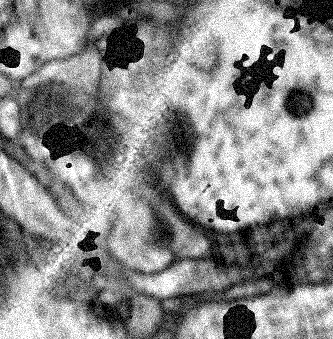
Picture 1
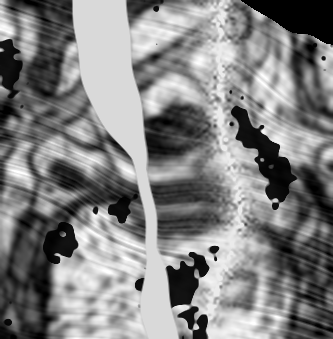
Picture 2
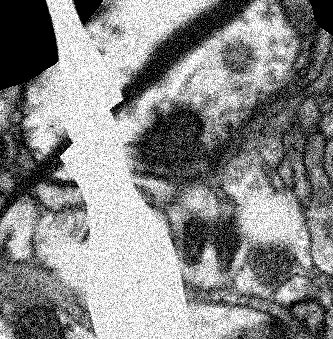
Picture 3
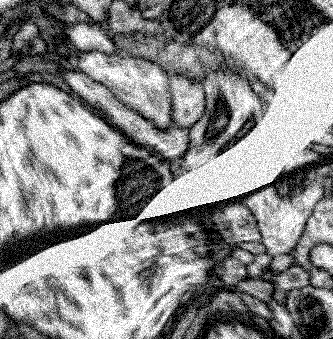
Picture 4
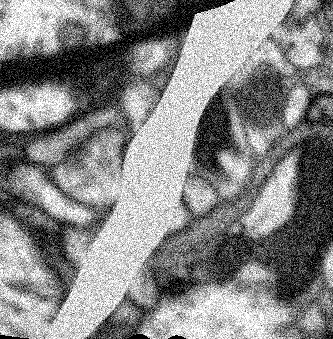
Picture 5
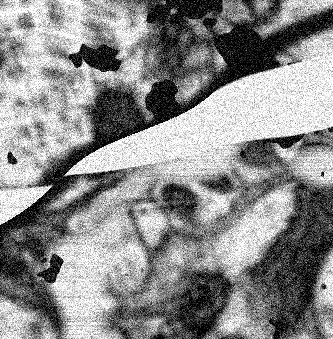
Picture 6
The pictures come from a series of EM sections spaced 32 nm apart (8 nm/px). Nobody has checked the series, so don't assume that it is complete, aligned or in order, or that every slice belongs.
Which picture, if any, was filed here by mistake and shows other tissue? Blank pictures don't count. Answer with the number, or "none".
none

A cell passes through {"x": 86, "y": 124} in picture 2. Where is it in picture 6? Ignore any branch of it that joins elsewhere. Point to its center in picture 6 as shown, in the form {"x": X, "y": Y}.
{"x": 150, "y": 219}

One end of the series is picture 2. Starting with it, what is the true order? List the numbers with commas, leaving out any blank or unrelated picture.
2, 1, 5, 3, 4, 6

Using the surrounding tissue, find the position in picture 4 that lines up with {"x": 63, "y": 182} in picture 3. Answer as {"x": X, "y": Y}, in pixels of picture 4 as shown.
{"x": 100, "y": 118}

